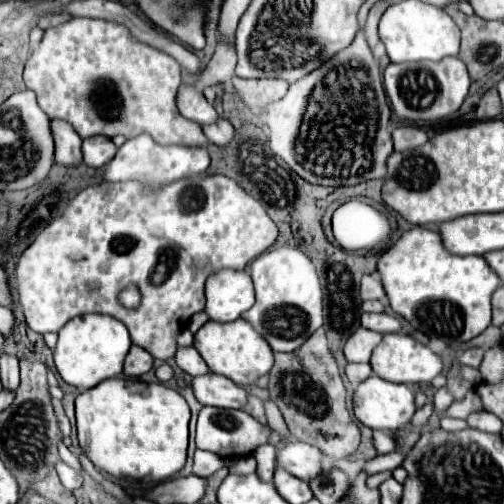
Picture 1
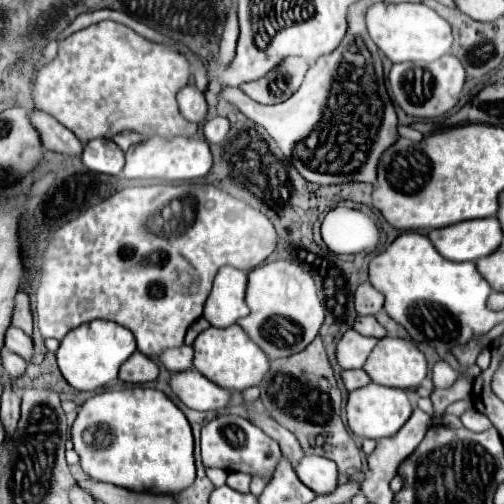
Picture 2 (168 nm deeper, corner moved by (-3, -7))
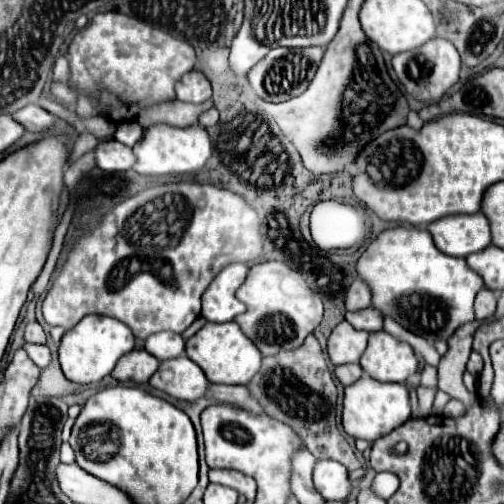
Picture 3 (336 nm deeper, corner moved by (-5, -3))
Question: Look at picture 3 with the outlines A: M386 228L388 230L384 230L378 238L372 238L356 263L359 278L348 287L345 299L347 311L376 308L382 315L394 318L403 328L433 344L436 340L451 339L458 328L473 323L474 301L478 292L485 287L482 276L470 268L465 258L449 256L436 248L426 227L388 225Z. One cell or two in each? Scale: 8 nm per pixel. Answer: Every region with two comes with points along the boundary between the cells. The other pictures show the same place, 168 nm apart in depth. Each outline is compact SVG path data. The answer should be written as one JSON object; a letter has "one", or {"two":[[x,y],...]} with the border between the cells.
{"A":{"two":[[359,277],[369,285],[369,289],[372,292],[373,306]]}}

